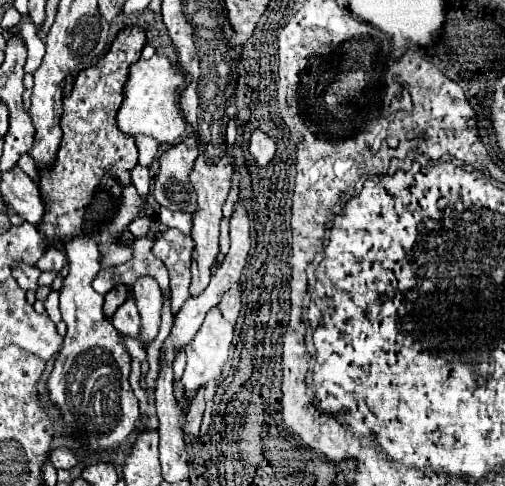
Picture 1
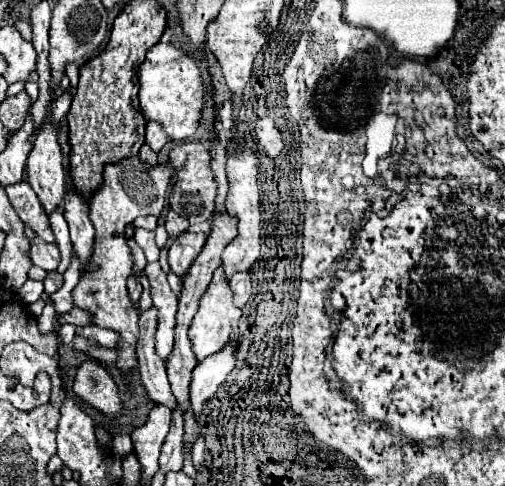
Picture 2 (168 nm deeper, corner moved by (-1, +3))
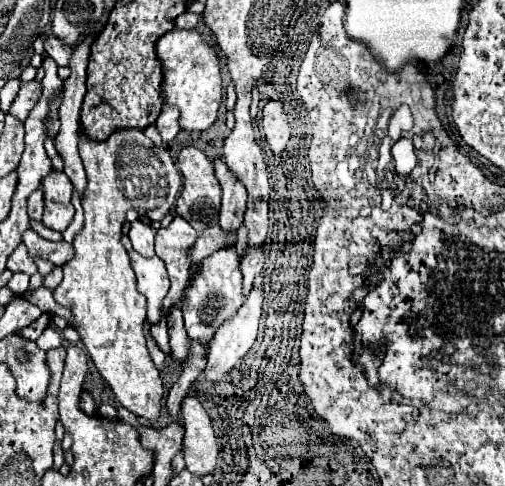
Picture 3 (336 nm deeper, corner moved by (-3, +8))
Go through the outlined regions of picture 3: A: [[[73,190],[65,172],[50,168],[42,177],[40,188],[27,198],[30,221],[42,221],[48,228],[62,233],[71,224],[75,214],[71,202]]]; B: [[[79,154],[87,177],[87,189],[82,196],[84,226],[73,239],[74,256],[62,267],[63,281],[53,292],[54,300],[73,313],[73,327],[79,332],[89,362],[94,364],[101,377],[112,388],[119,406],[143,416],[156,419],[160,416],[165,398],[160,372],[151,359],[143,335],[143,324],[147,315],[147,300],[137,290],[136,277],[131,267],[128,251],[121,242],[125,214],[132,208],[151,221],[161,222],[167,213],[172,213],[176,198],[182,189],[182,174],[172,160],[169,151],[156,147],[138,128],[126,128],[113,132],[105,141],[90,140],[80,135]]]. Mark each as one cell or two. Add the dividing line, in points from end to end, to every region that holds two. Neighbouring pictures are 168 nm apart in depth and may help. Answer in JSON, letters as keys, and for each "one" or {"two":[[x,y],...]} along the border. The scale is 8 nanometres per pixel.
{"A":{"two":[[40,188],[43,196],[42,220]]},"B":"one"}

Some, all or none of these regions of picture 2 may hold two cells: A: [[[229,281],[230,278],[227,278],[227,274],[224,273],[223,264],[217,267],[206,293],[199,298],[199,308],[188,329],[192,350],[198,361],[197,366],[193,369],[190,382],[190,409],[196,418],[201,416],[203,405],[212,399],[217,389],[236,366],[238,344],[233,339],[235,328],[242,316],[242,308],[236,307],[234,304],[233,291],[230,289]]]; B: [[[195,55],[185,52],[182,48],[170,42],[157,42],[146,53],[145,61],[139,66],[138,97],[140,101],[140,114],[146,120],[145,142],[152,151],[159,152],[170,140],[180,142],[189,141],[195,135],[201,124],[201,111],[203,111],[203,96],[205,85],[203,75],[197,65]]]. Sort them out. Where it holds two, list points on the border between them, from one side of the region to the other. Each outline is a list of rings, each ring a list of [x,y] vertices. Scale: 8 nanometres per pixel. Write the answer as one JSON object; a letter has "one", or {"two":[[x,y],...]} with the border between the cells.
{"A":{"two":[[232,341],[215,352],[198,362]]},"B":{"two":[[148,122],[155,120],[170,139]]}}

